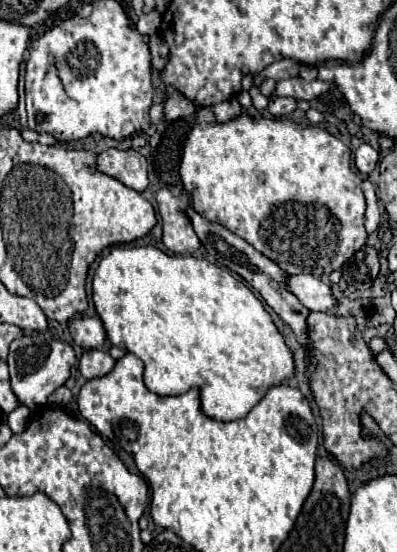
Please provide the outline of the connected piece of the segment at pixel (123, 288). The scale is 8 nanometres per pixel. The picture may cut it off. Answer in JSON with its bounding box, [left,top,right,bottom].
[93,247,295,421]

